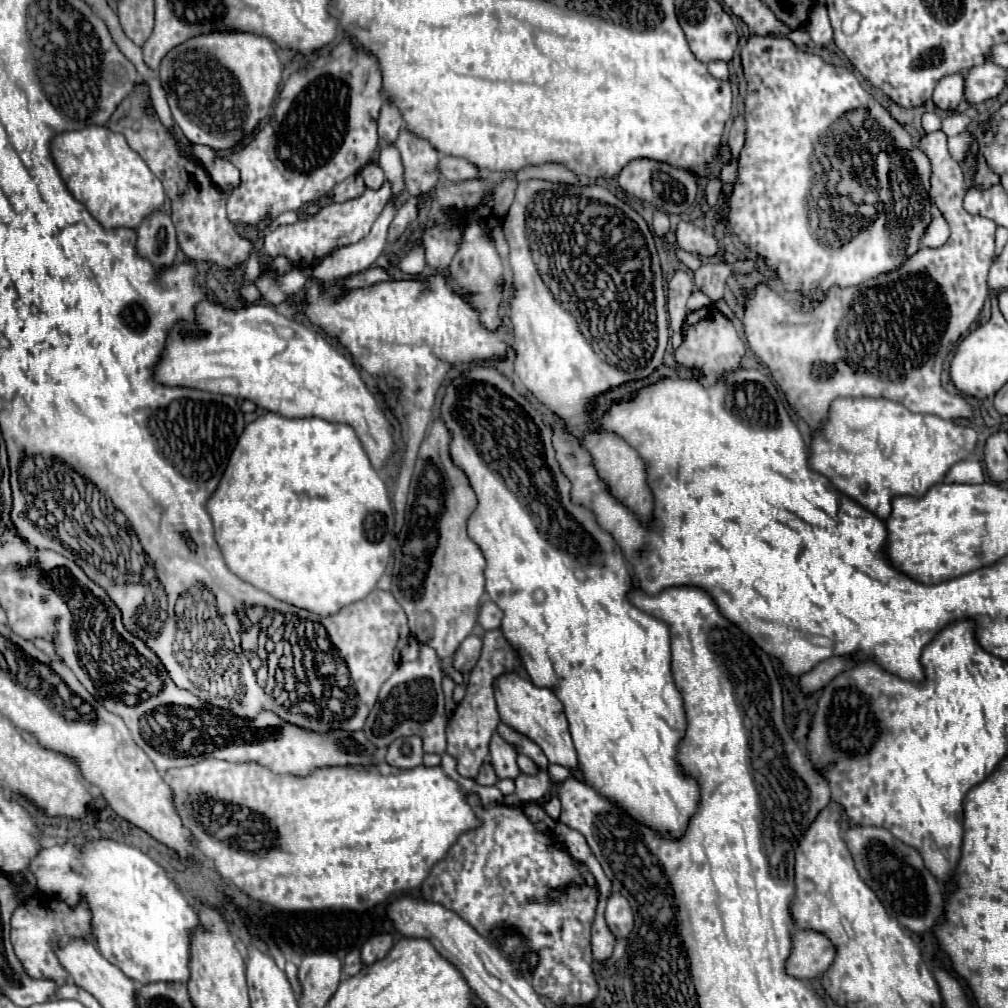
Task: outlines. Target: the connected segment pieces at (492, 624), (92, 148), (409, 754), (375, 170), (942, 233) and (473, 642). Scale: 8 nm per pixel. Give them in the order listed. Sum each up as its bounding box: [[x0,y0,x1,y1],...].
[[477,601,503,631],[51,125,165,229],[387,735,423,769],[363,163,385,189],[921,213,949,247],[453,635,483,673]]

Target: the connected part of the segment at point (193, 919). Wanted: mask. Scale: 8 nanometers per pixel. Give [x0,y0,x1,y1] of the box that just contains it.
[29,839,199,983]

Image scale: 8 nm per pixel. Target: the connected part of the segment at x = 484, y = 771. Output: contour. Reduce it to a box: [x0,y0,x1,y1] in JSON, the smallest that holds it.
[475,761,497,785]

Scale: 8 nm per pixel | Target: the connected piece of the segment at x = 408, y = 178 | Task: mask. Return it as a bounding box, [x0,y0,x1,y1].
[395,127,439,207]

